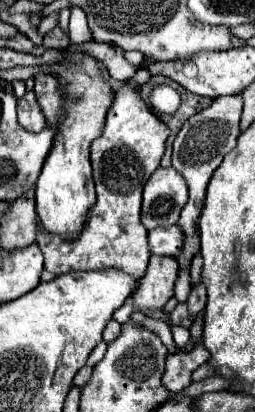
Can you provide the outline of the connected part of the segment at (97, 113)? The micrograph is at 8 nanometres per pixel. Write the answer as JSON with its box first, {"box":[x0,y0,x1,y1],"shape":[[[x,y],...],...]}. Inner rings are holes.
{"box":[35,54,113,240],"shape":[[[69,54],[61,64],[53,66],[53,76],[57,76],[63,84],[67,112],[59,120],[55,146],[43,164],[43,172],[39,174],[35,194],[37,194],[37,216],[41,226],[61,236],[63,240],[75,240],[79,230],[83,232],[89,208],[95,206],[95,186],[91,176],[91,162],[89,162],[89,146],[101,134],[105,114],[113,102],[113,92],[107,88],[109,84],[99,78],[99,66],[93,56],[89,54]]]}

